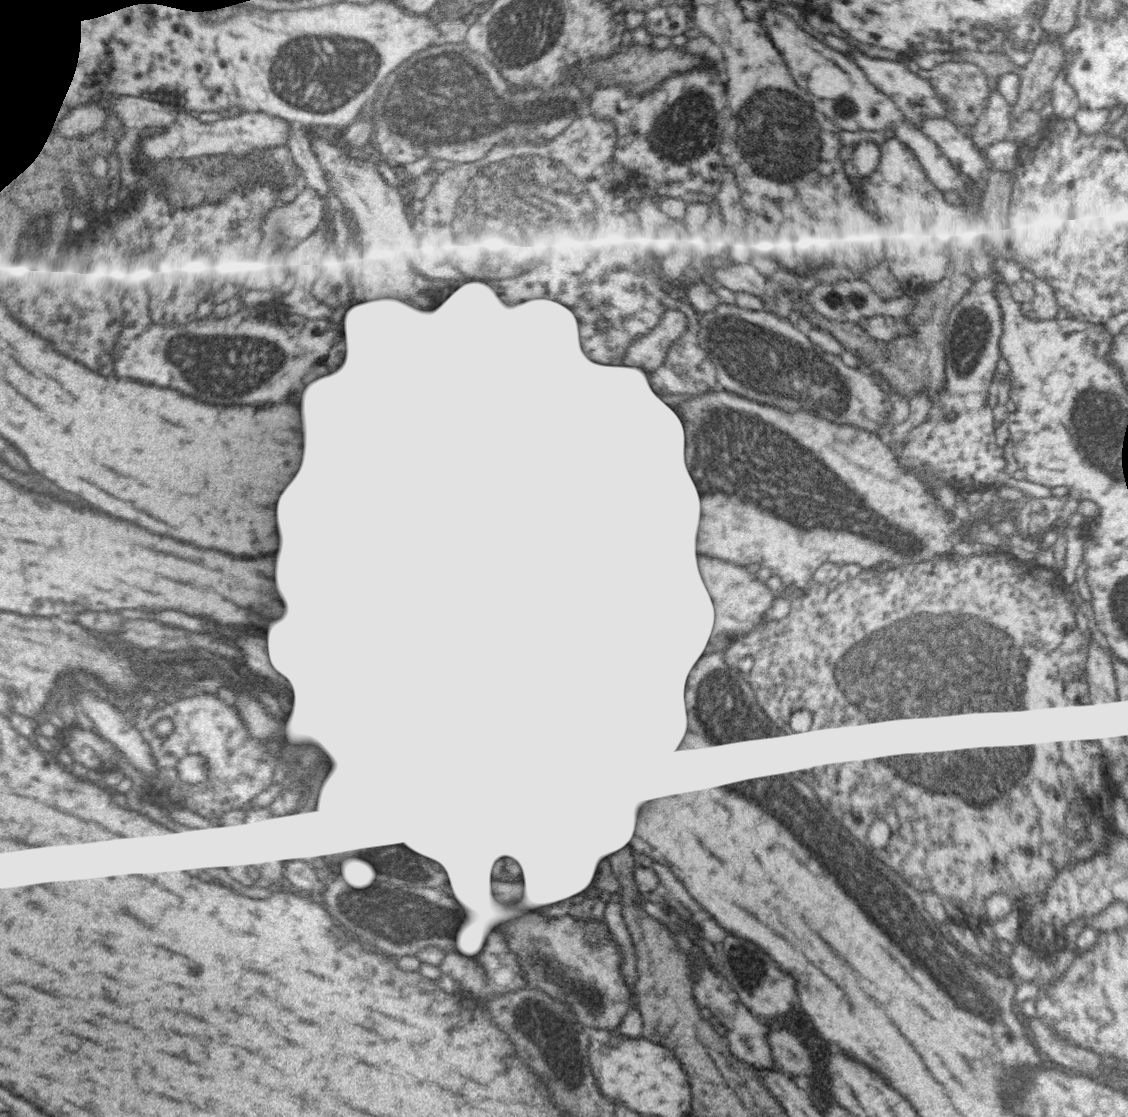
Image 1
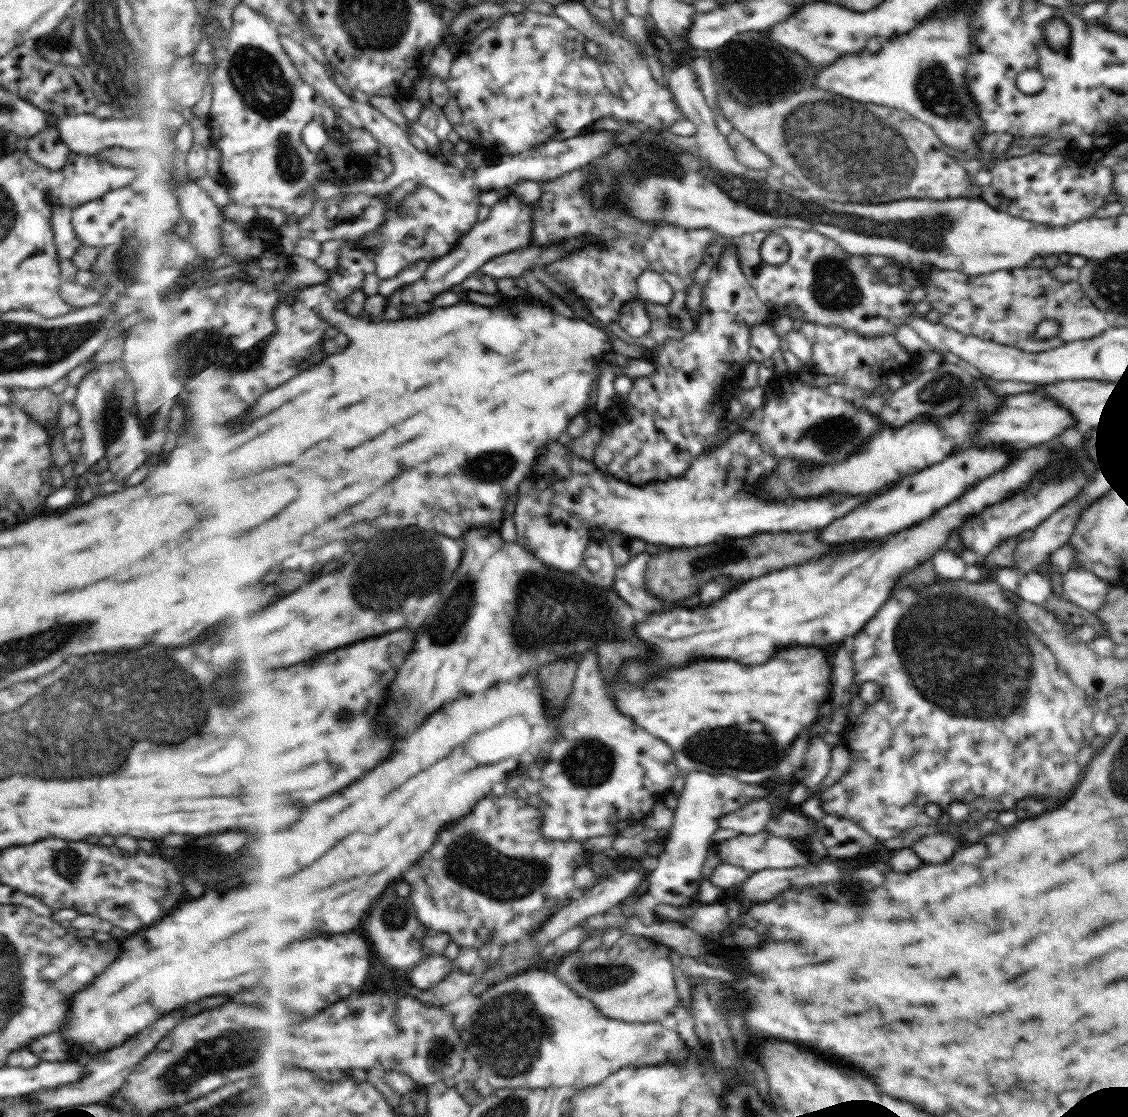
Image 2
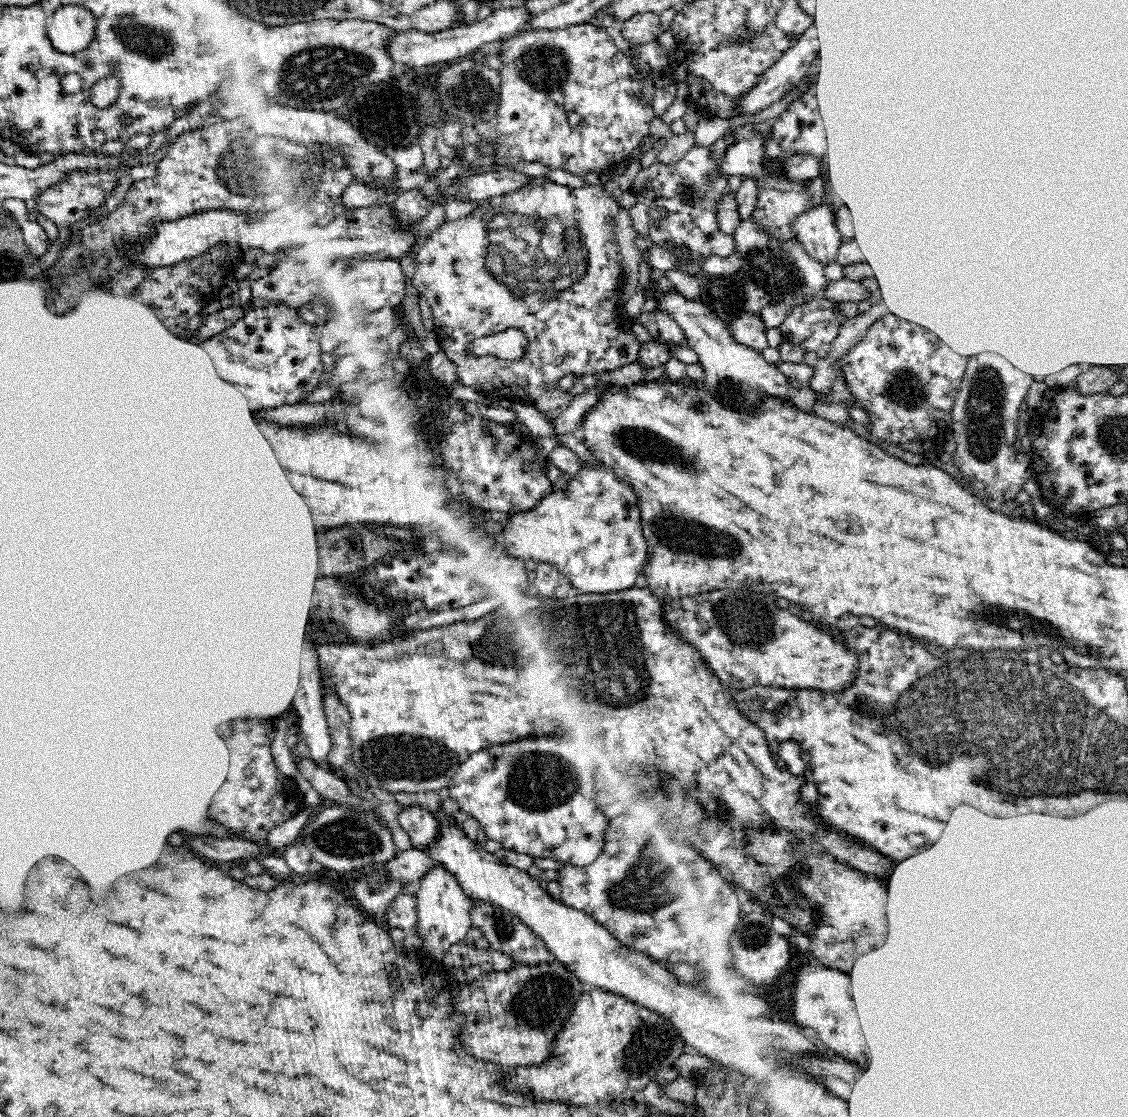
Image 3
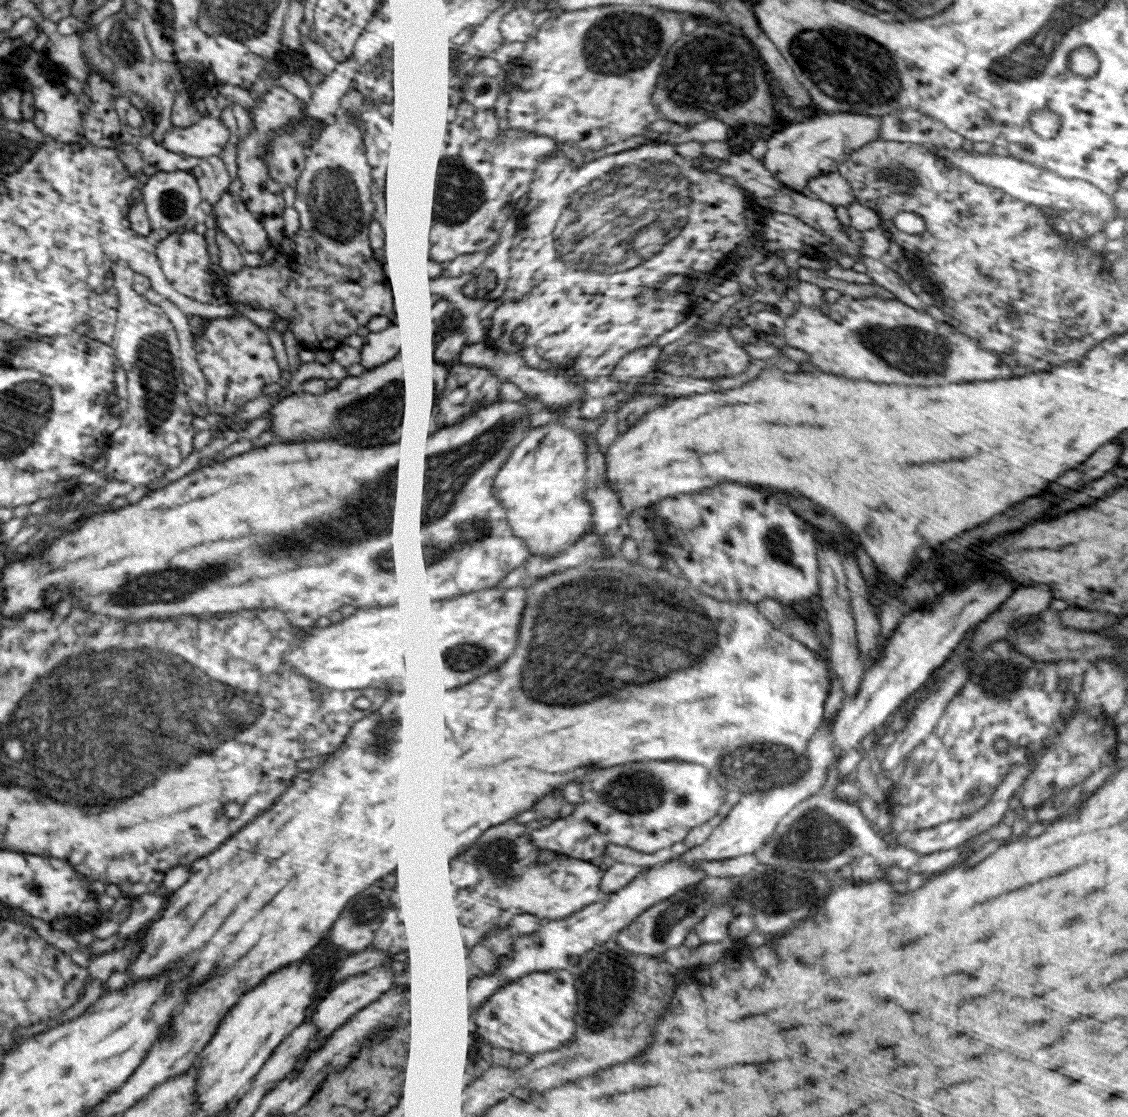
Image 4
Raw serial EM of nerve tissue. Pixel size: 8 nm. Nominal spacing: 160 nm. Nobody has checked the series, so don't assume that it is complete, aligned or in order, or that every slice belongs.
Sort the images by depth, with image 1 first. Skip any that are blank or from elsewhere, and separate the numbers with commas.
1, 4, 3, 2

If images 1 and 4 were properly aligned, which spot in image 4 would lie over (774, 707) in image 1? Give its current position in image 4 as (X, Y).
(319, 739)

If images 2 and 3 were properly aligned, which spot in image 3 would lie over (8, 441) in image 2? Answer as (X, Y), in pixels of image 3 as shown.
(1088, 443)

